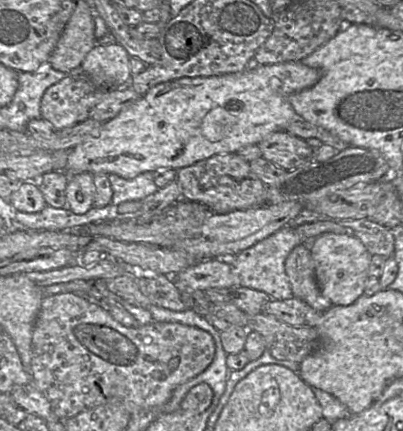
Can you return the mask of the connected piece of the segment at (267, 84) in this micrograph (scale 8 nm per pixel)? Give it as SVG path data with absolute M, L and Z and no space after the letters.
M283 62L272 65L259 65L256 69L245 70L240 73L230 73L219 76L210 77L183 77L176 80L163 82L149 89L137 102L122 110L113 119L102 123L100 131L96 137L78 144L67 151L67 164L64 172L68 175L89 172L91 174L117 174L125 179L133 179L144 172L158 172L164 169L179 170L190 166L201 160L208 159L217 154L236 153L240 148L247 145L258 145L266 136L276 131L286 131L289 123L302 119L290 104L288 97L303 89L314 86L320 79L321 72L301 62Z

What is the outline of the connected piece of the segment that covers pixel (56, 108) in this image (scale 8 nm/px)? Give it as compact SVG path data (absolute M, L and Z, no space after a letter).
M84 74L67 76L45 91L41 99L41 117L49 121L56 131L81 123L89 118L91 109L104 98L107 90L109 89L97 86Z

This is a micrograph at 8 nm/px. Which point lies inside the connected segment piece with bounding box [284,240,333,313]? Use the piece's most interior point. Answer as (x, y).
(299, 266)

